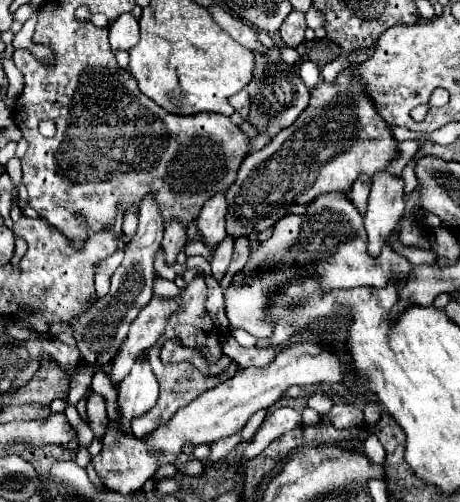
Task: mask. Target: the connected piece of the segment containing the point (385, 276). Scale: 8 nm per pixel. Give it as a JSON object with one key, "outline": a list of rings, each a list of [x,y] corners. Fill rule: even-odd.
{"outline":[[[323,193],[307,205],[303,215],[285,215],[273,227],[273,235],[259,245],[257,251],[251,253],[245,267],[233,275],[231,285],[225,289],[225,315],[231,327],[245,329],[253,337],[271,337],[273,333],[273,317],[267,315],[271,299],[281,293],[287,285],[301,283],[307,275],[317,275],[321,291],[333,289],[353,289],[353,287],[387,287],[389,283],[405,283],[413,275],[413,265],[395,253],[389,245],[377,259],[367,255],[367,235],[363,227],[363,217],[351,205],[351,201],[343,193]]]}

